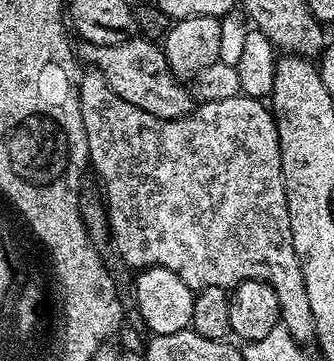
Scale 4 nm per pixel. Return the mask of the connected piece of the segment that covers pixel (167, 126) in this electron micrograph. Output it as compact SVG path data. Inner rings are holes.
M89 69L82 79L79 79L79 94L81 96L81 112L83 113L83 125L87 133L87 145L89 146L89 162L92 170L97 170L99 178L105 182L105 199L103 206L105 217L109 220L109 239L113 247L117 250L117 255L129 267L144 269L146 267L166 267L171 269L194 293L207 289L208 287L224 287L232 289L237 284L248 279L258 279L275 289L279 297L279 309L281 310L280 322L295 337L299 344L308 344L308 339L314 338L313 315L309 312L309 302L307 301L307 285L303 281L301 272L301 262L292 249L277 251L277 239L273 236L273 231L264 223L257 219L257 187L253 184L253 159L273 159L278 158L277 150L277 120L274 119L272 110L262 100L253 99L249 95L239 94L235 97L227 97L227 101L211 101L194 106L190 115L185 115L182 119L160 119L119 97L107 85L107 81L95 69Z

